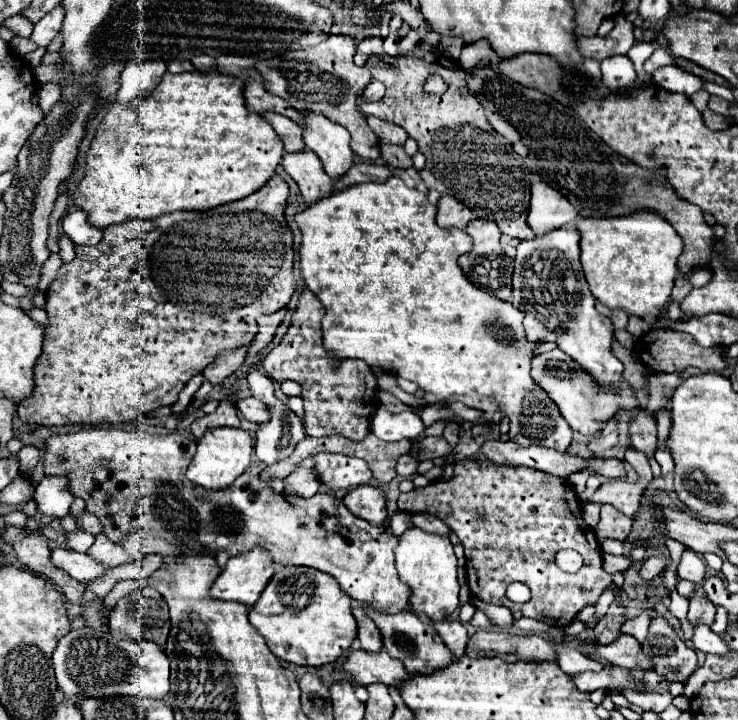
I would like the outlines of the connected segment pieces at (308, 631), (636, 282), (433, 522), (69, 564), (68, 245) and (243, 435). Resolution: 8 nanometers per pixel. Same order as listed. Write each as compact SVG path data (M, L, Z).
M307 567L277 571L269 587L261 593L261 599L249 611L249 621L275 657L307 667L337 661L357 637L349 595L337 587L337 581L331 575L309 571Z
M641 211L625 219L577 219L581 231L581 265L591 293L611 309L655 319L663 311L677 279L677 261L683 239L661 219Z
M411 513L411 517L413 517L413 525L419 527L419 529L423 529L423 531L449 535L449 527L441 519L437 519L437 517L429 515L429 513Z
M53 549L51 561L53 561L53 565L57 565L59 569L63 569L65 573L69 573L71 577L75 577L83 583L97 579L97 577L105 575L105 571L107 571L105 565L93 561L87 553L77 553L71 549Z
M67 235L59 237L59 255L63 261L71 261L75 257L75 245Z
M215 427L197 439L197 453L187 469L187 479L205 489L227 489L251 463L253 437L241 427Z

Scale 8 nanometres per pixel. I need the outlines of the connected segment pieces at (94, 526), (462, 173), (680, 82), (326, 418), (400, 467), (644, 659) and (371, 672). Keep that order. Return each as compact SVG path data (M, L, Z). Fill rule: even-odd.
M83 511L83 513L77 517L77 527L83 529L83 531L87 531L87 533L91 533L91 535L97 535L97 533L103 531L99 519L97 519L93 513L87 513L87 511Z
M415 49L413 55L407 57L391 57L385 61L395 67L395 71L371 69L373 79L381 79L387 87L383 99L367 103L365 97L359 95L359 107L365 115L377 115L383 121L403 127L409 137L419 143L419 151L427 157L421 179L429 189L443 195L437 203L437 225L465 229L473 211L481 219L485 211L485 219L489 221L509 221L513 237L521 241L533 239L535 235L525 223L529 211L529 173L523 169L523 159L515 155L507 139L489 125L483 105L467 89L465 71L457 67L455 61L423 49ZM433 73L439 73L447 83L443 95L423 91L425 79Z
M675 65L655 69L651 75L651 81L665 91L683 93L687 97L691 97L693 93L697 93L703 87L703 81L699 77L683 71L681 67L675 67Z
M303 291L299 307L293 313L293 325L283 341L271 349L263 361L263 369L275 381L291 379L301 385L301 399L305 403L305 431L309 437L345 435L351 441L361 441L369 433L371 417L379 407L379 387L373 369L359 359L347 359L337 365L327 359L327 351L321 343L321 319L325 315L323 303L311 293Z
M403 455L403 457L399 459L399 463L397 463L397 475L409 479L409 477L413 477L413 475L417 473L417 465L419 465L419 463L417 463L411 455Z
M621 635L615 643L609 645L595 643L592 648L610 664L619 665L619 667L629 667L629 669L645 667L645 669L649 669L653 665L651 659L645 655L641 643L631 635Z
M361 649L351 651L351 657L343 665L343 671L361 685L383 683L387 687L397 687L397 683L409 679L403 663L389 657L383 649L377 653L367 653Z

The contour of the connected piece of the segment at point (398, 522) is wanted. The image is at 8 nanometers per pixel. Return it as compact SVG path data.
M397 513L397 515L393 515L393 517L389 519L389 527L391 527L393 535L399 537L405 529L413 527L413 525L411 525L411 517L409 517L409 513Z

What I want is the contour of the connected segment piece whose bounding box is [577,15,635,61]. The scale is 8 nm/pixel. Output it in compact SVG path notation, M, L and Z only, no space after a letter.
M617 15L617 25L613 31L605 37L579 37L577 39L579 49L583 57L591 57L597 61L603 61L613 55L627 55L627 51L633 47L633 25L623 19L623 15Z

